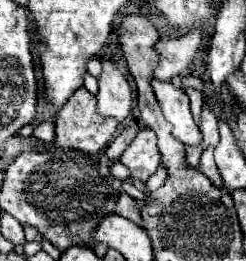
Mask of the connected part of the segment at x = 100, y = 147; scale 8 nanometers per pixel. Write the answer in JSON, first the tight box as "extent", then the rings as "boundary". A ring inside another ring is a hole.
{"extent":[56,87,118,155],"boundary":[[[86,87],[76,89],[76,93],[66,101],[66,105],[56,115],[56,143],[60,147],[76,149],[88,155],[98,155],[100,151],[104,151],[116,131],[118,123],[102,123],[102,117],[96,111],[96,97]]]}

